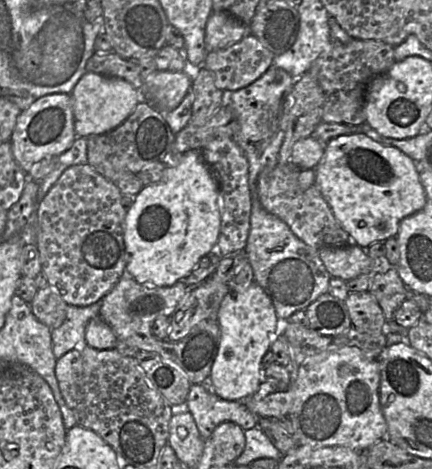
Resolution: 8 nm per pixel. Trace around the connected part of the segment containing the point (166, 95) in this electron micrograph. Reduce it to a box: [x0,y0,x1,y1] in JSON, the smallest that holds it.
[140,70,192,112]

